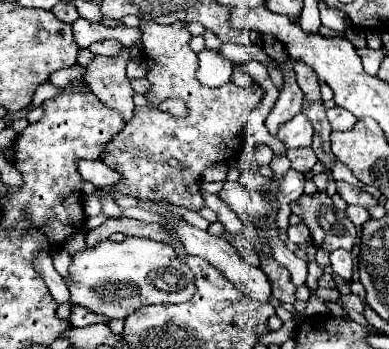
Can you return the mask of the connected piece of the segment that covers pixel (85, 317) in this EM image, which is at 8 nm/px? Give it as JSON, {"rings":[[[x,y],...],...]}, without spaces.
{"rings":[[[75,306],[75,308],[71,308],[71,318],[69,318],[69,322],[71,324],[75,324],[75,326],[79,326],[79,328],[83,328],[83,326],[91,326],[91,324],[97,324],[97,322],[111,322],[107,316],[103,316],[103,314],[97,314],[97,312],[91,312],[89,308],[85,308],[85,306]]]}

